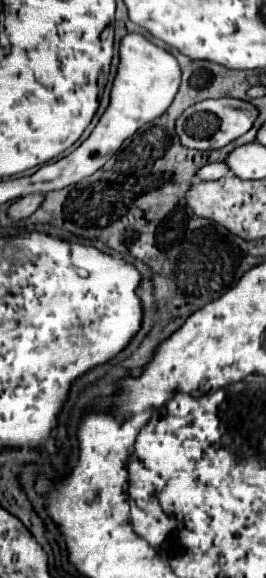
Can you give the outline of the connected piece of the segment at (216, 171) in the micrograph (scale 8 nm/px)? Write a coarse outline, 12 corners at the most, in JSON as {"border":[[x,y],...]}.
{"border":[[211,162],[195,172],[197,180],[219,180],[227,164]]}

